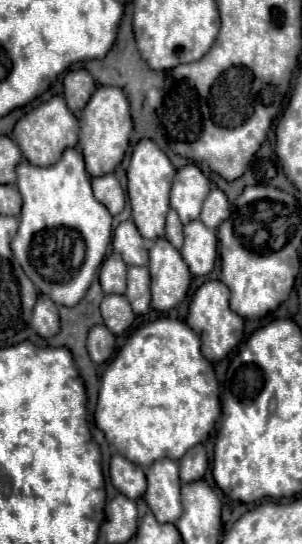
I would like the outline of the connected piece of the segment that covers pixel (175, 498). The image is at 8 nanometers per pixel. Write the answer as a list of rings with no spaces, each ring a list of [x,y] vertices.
[[[170,458],[156,460],[152,466],[146,468],[146,478],[148,488],[144,500],[148,508],[154,512],[156,520],[176,522],[182,514],[178,462]]]

